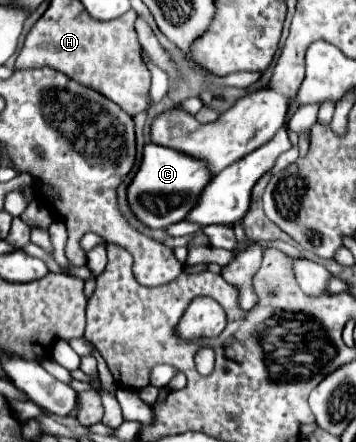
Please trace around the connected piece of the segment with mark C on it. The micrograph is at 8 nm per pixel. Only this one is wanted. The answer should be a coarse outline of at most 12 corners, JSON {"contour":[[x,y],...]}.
{"contour":[[149,143],[127,191],[147,227],[197,205],[213,173],[203,159]]}

